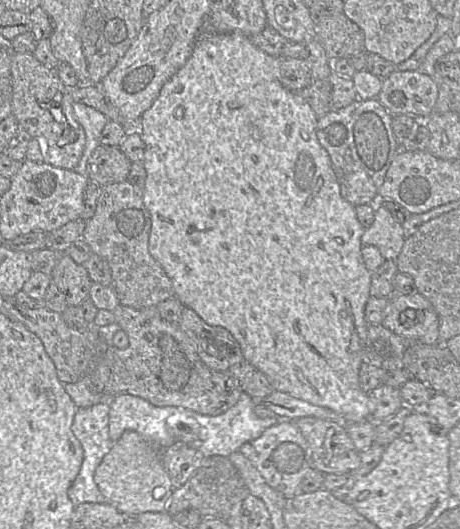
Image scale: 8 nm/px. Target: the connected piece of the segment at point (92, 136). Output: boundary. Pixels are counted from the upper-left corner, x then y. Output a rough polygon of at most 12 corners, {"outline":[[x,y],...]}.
{"outline":[[84,103],[73,112],[86,136],[74,171],[87,176],[88,159],[109,119]]}

